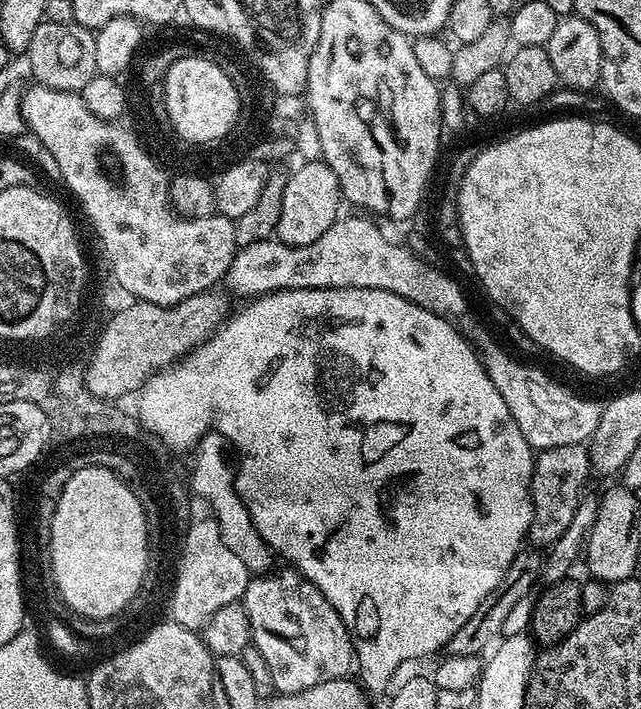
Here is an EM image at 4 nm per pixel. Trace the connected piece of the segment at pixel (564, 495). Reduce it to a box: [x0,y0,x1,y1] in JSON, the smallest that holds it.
[528,444,591,550]

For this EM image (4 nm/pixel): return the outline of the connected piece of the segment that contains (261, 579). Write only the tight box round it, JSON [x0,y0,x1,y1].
[242,566,354,693]

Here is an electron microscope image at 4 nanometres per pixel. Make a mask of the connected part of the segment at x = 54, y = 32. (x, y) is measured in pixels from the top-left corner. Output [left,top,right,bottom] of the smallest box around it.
[26,20,98,92]

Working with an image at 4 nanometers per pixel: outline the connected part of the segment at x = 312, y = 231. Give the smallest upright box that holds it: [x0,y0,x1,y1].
[275,159,342,248]

